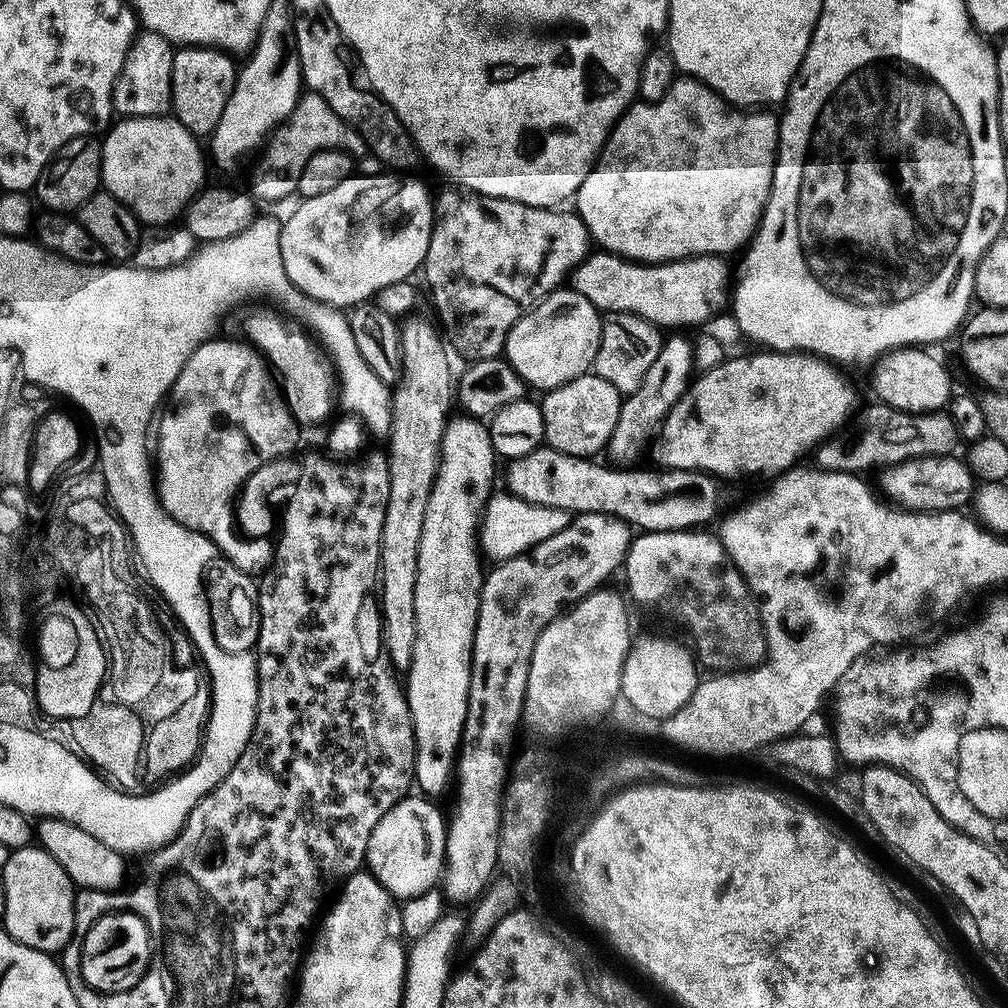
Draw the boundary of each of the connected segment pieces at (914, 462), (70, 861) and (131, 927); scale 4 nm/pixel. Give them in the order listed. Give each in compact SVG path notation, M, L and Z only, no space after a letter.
M952 454L946 456L922 456L911 460L903 460L899 464L889 464L881 471L884 473L880 476L880 488L889 496L887 499L893 505L910 512L947 512L952 509L963 509L965 507L963 504L967 500L969 503L970 497L973 495L974 487L972 488L972 484L974 485L974 477L969 472L965 461L963 459L955 460L956 458Z
M50 816L35 825L34 836L39 847L44 848L54 858L54 862L66 870L72 883L81 889L112 892L123 882L125 853L115 852L110 846L98 842L94 834L86 834L86 830Z
M111 912L97 917L83 935L80 944L80 969L83 980L91 988L106 992L121 992L140 981L151 959L150 929L133 912Z

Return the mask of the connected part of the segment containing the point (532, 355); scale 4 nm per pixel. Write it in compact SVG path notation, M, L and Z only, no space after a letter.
M561 286L549 296L545 296L539 304L528 309L519 322L508 331L504 343L503 355L513 370L523 378L525 385L532 384L539 390L557 388L574 378L585 375L591 369L594 358L598 354L600 341L601 309L596 308L582 293L572 286Z

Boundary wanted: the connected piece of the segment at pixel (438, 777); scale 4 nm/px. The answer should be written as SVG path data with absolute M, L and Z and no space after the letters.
M467 414L453 415L445 423L444 433L440 438L440 457L436 469L436 477L432 483L430 496L426 502L426 516L422 518L422 536L418 542L418 570L414 582L414 618L416 619L416 637L414 638L414 650L412 651L412 665L406 669L406 695L408 698L408 709L412 715L412 729L416 735L416 771L414 780L417 785L421 784L423 795L428 798L437 798L444 792L444 787L449 787L454 776L454 765L460 747L460 736L464 733L466 722L466 706L468 705L468 691L470 690L470 670L472 669L472 643L474 642L474 630L476 619L480 609L480 589L482 587L482 571L480 572L481 553L478 551L478 529L489 497L494 492L492 486L492 475L496 472L498 457L492 448L492 439L488 433L487 423L481 422L475 416Z

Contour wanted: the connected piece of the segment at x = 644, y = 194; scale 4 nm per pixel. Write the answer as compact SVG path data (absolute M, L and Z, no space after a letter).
M677 78L661 100L633 103L613 126L598 163L590 174L586 174L574 197L575 211L588 228L589 237L595 243L597 240L603 251L642 264L667 264L669 260L686 260L689 256L724 256L735 248L743 249L760 227L760 219L764 217L764 207L772 189L772 175L776 169L776 154L780 147L780 122L775 115L772 117L768 112L771 111L730 107L728 101L720 97L713 88L706 87L701 80L691 78Z

